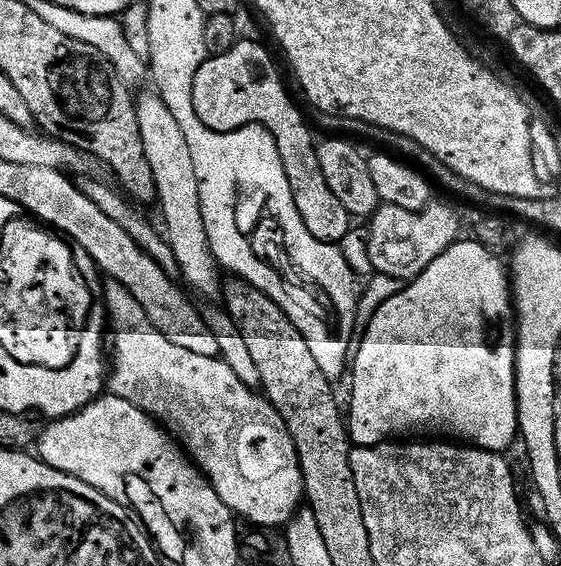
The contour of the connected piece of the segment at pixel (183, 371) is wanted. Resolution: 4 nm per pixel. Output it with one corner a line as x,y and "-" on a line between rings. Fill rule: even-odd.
115,281
106,283
104,307
112,326
112,372
110,369
106,375
107,390
152,416
187,452
218,497
237,516
245,515
249,524
273,529
287,524
302,499
299,494
280,495
280,463
297,462
296,445
282,416
259,390
244,384
222,357
202,357
202,353
190,353
190,349
174,345
170,337
152,326
146,309
125,287

